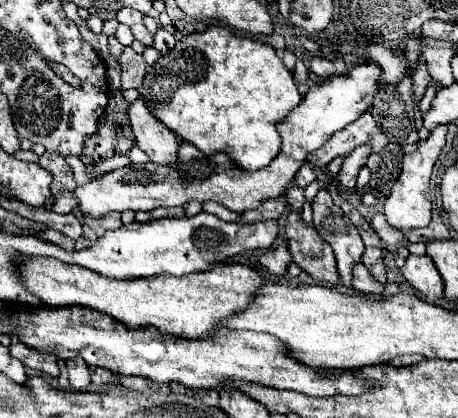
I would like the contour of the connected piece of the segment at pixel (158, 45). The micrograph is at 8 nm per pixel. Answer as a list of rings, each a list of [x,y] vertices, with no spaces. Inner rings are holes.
[[[159,29],[157,35],[155,35],[155,41],[153,41],[153,47],[155,47],[159,53],[169,53],[169,51],[175,47],[175,43],[177,43],[177,41],[175,41],[175,37],[173,37],[171,33]]]

